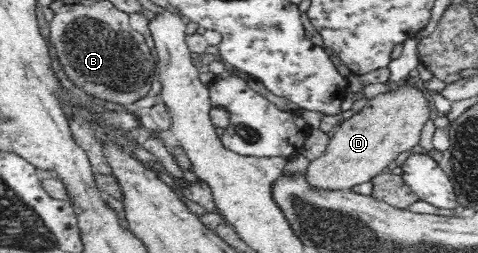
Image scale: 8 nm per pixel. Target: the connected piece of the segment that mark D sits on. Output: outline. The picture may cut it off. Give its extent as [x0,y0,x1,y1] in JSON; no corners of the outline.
[306,80,432,190]

